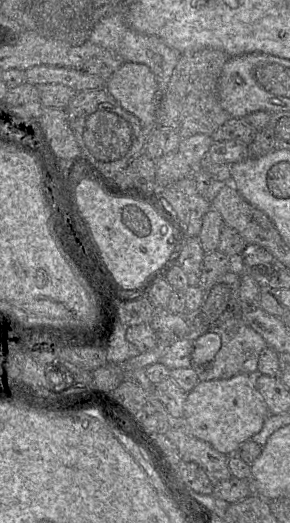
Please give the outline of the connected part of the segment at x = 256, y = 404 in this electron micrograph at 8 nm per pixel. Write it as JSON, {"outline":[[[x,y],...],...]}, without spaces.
{"outline":[[[239,374],[236,375],[230,379],[225,379],[225,380],[211,380],[211,381],[199,381],[197,385],[194,387],[194,389],[187,393],[186,396],[186,401],[184,403],[184,414],[181,422],[175,422],[176,424],[183,424],[184,427],[197,439],[204,441],[211,445],[215,450],[218,452],[226,455],[226,456],[231,456],[236,453],[238,448],[246,441],[251,440],[251,438],[259,433],[263,427],[263,424],[270,414],[267,408],[266,403],[256,390],[254,386],[254,376],[255,375],[247,375],[247,374]]]}

